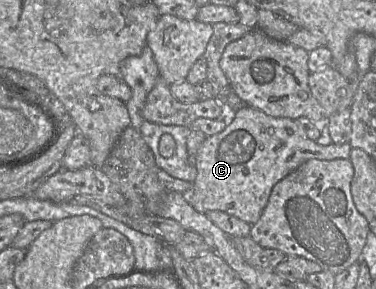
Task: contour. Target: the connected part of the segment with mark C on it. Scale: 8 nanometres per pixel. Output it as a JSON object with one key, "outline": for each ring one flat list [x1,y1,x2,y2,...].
{"outline":[[244,106,228,117,228,125,219,134,207,137,195,158,196,179,193,189,184,193,185,200,198,212,221,211,243,220,249,225,255,224,265,209,273,187,301,164,310,159,334,160,348,159,350,144,319,145,301,135,294,120,274,118,260,110]]}

